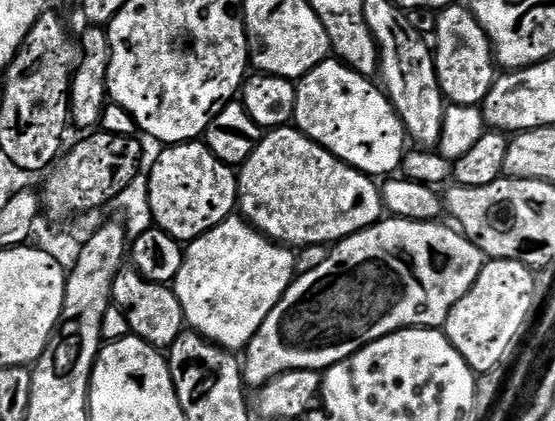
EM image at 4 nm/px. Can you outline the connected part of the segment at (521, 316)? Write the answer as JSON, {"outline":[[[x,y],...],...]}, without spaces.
{"outline":[[[487,259],[472,290],[452,306],[444,325],[446,337],[460,350],[464,362],[468,362],[475,374],[492,371],[509,354],[518,335],[527,331],[530,311],[534,308],[534,276],[527,264]]]}

